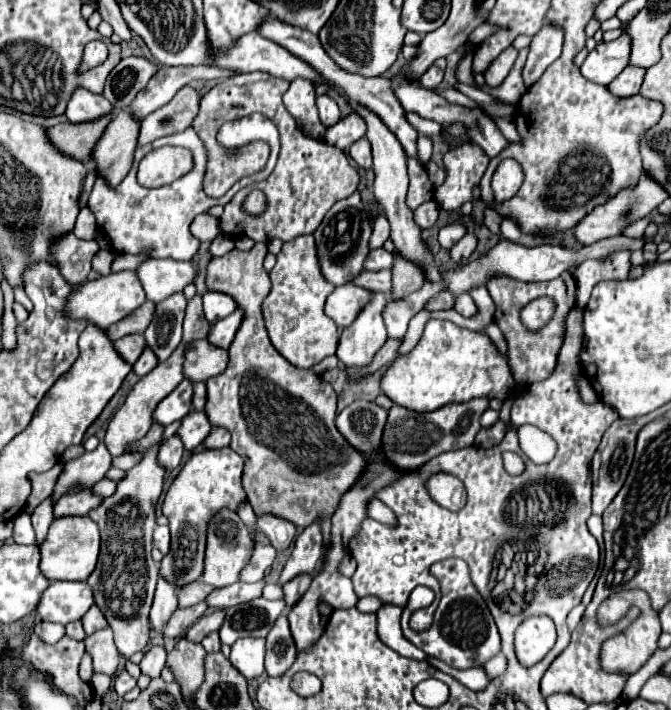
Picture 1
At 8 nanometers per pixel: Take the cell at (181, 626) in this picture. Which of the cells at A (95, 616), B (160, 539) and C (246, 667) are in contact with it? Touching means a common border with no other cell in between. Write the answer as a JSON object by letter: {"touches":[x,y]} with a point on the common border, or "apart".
{"A":"apart","B":"apart","C":"apart"}

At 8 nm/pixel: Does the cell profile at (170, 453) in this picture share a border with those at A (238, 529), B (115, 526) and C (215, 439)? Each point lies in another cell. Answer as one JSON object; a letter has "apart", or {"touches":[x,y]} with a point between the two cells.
{"A":"apart","B":{"touches":[157,460]},"C":"apart"}

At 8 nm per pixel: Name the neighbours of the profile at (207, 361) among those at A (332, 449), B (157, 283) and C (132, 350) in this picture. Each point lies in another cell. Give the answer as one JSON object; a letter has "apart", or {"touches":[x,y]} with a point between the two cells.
{"A":{"touches":[224,369]},"B":"apart","C":"apart"}

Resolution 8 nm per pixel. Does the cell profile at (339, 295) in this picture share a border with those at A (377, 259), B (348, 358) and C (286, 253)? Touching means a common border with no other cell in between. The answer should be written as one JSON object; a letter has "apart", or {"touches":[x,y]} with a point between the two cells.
{"A":"apart","B":{"touches":[357,314]},"C":{"touches":[325,312]}}

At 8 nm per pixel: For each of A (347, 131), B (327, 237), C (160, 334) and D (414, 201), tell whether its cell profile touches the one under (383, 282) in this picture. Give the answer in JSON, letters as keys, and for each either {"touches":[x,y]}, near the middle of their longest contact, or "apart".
{"A":"apart","B":{"touches":[354,276]},"C":"apart","D":"apart"}

